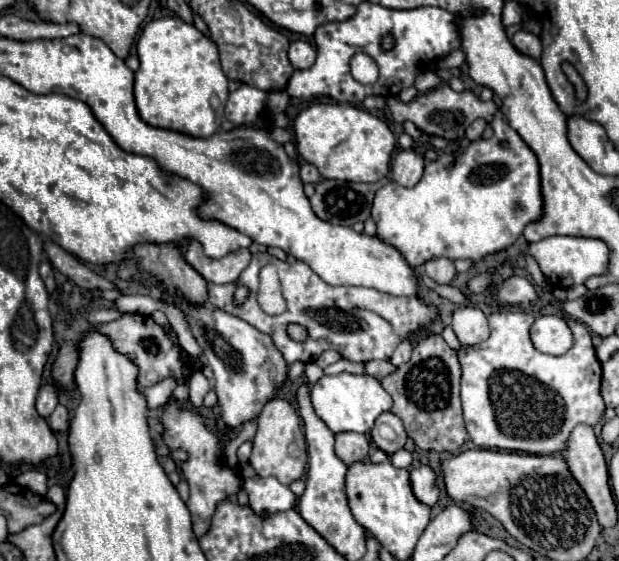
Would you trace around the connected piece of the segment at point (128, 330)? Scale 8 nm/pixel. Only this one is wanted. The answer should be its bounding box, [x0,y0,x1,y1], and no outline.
[97,315,183,387]

